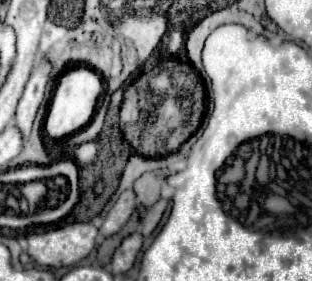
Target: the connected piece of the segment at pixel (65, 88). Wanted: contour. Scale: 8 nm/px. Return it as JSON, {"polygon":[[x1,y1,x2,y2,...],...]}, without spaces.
{"polygon":[[85,66,67,70,59,78,55,92,53,92,53,98,51,98,51,104,49,104,49,112,47,112,47,118,45,118,47,136,51,136,53,140,59,140,59,138,65,138,65,136,81,130,89,122,89,118,93,116,101,92,103,92,101,78,95,70,85,68]]}

